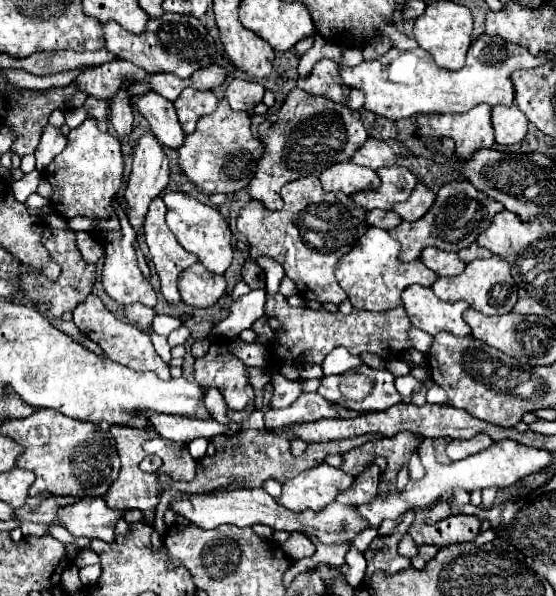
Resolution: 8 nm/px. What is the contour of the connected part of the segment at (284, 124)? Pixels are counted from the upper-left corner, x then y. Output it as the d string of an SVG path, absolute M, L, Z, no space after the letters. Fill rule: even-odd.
M294 87L288 93L280 111L270 115L258 127L258 139L264 145L264 153L258 159L254 177L246 187L246 191L266 209L276 211L282 209L280 189L288 181L296 181L306 175L318 177L330 165L348 161L354 155L354 151L368 139L368 135L360 121L358 111L342 103L310 95L300 87Z

